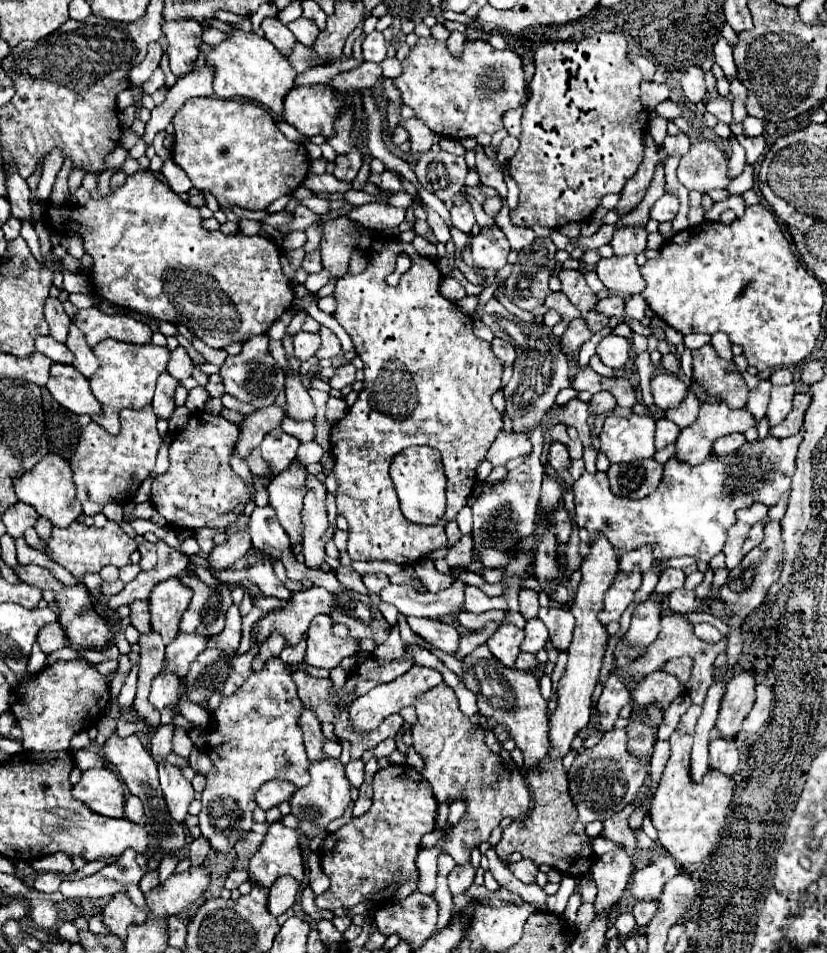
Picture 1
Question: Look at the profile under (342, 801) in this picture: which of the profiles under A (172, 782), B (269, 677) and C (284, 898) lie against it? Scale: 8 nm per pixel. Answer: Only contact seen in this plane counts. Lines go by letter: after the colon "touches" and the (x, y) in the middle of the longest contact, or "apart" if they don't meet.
A: apart
B: touches (309, 777)
C: apart

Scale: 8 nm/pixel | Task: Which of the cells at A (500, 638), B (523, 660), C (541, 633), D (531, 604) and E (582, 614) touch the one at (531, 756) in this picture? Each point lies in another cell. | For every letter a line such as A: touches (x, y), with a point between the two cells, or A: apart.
A: touches (496, 657)
B: touches (521, 669)
C: apart
D: apart
E: touches (548, 734)

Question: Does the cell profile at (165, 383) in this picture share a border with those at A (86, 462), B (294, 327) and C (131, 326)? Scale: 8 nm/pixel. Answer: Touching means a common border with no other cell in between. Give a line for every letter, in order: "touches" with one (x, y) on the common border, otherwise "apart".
A: touches (154, 411)
B: apart
C: apart

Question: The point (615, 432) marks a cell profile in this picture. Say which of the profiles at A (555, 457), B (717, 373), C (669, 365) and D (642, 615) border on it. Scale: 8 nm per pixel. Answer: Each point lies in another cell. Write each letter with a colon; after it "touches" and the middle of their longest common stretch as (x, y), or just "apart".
A: apart
B: apart
C: apart
D: apart

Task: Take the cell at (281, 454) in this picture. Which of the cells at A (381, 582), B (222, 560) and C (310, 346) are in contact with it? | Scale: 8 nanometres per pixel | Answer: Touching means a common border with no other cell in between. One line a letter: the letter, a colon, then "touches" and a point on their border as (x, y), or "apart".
A: apart
B: apart
C: apart

